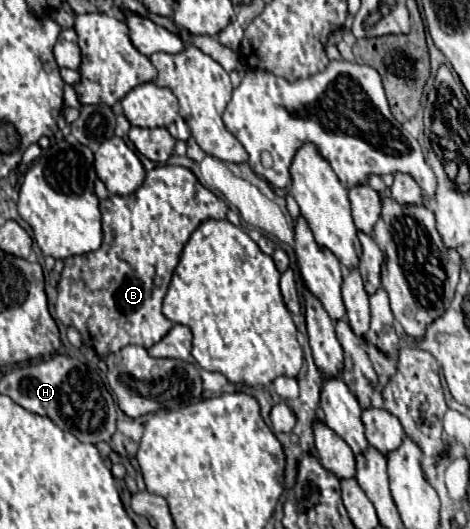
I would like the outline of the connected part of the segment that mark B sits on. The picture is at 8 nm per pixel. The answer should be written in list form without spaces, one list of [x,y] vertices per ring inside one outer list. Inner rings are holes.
[[[159,165],[147,173],[145,183],[135,193],[127,197],[109,195],[109,199],[101,201],[101,213],[103,245],[95,253],[65,259],[55,309],[61,323],[77,327],[85,345],[95,349],[95,353],[103,359],[125,345],[141,345],[149,349],[171,331],[173,323],[161,313],[161,301],[167,293],[181,249],[199,223],[207,219],[227,219],[227,205],[209,189],[201,187],[193,171],[175,165]]]

